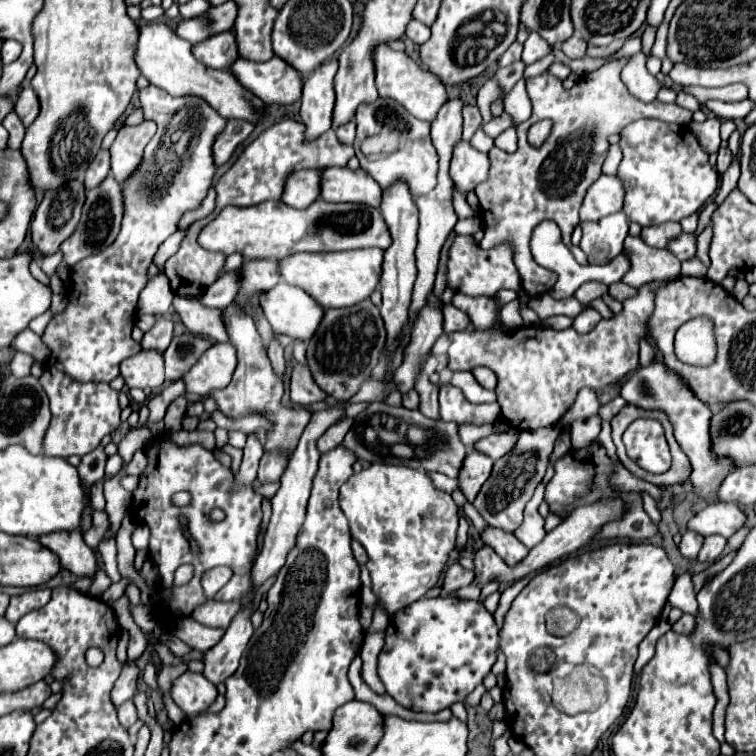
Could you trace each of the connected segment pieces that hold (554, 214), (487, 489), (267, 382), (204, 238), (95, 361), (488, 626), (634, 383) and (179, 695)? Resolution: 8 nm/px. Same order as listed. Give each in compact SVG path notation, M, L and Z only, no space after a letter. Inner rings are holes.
M619 62L605 64L605 72L589 72L585 74L571 90L565 90L561 80L543 72L541 76L527 80L527 94L533 104L533 114L529 120L517 126L519 148L513 154L491 148L491 172L489 180L477 184L475 194L481 202L481 218L483 218L483 240L479 246L483 250L493 248L503 240L513 240L515 244L515 264L519 268L525 292L547 294L555 282L555 272L541 268L531 254L529 240L533 228L541 220L553 220L561 232L565 246L573 252L577 262L588 264L586 254L579 246L571 244L571 234L580 223L579 209L581 208L587 188L601 176L601 166L605 162L605 154L609 150L609 136L621 132L627 124L639 118L655 118L661 122L673 124L689 124L691 110L685 110L677 104L641 102L629 94L625 84L621 82L621 72L615 66ZM539 120L551 120L553 128L549 138L541 146L533 146L527 142L529 128Z
M561 424L537 428L537 430L521 430L517 444L513 446L513 452L507 456L501 456L495 460L493 472L483 484L481 492L477 494L473 506L483 516L483 520L495 528L501 528L505 532L513 532L521 520L523 520L523 508L531 500L537 484L543 480L549 456L553 452L553 444L561 432Z
M237 302L229 304L227 308L221 308L221 318L225 322L229 342L237 350L237 368L235 368L233 378L231 378L227 388L211 392L211 396L217 402L217 408L225 416L229 416L231 420L239 420L239 418L245 418L245 416L267 418L271 426L269 426L269 432L267 433L264 451L283 450L292 453L297 446L297 438L299 438L299 434L303 433L311 414L307 410L289 410L281 404L281 398L283 398L283 392L285 392L283 378L277 376L277 372L273 372L271 360L267 356L263 338L257 332L255 320Z
M267 200L249 208L225 208L211 224L203 228L199 234L199 244L205 250L223 252L227 256L241 252L245 260L283 260L285 256L297 252L335 252L373 246L387 250L391 244L391 234L385 220L381 220L381 212L365 204L335 204L317 200L309 208L297 210L289 208L287 204Z
M155 86L139 90L139 96L145 118L157 120L157 134L147 144L137 172L133 172L133 176L129 176L129 180L121 184L125 196L125 216L121 222L121 232L109 248L101 250L95 256L89 256L87 260L81 260L81 264L75 264L71 268L67 306L61 314L53 316L43 334L43 342L51 350L47 364L65 372L77 382L111 382L115 376L119 376L121 360L141 350L141 344L131 338L131 330L135 326L139 294L149 282L147 270L159 246L179 228L179 220L183 218L183 214L203 204L215 176L211 144L217 138L217 132L221 132L227 122L201 98L173 98Z
M421 598L395 614L395 620L387 628L385 646L379 654L379 678L383 680L387 694L401 706L417 712L439 712L455 702L463 702L467 694L475 690L495 664L499 648L499 630L493 616L479 600L461 598Z
M653 362L647 368L639 366L639 372L633 378L629 378L625 382L625 386L621 388L621 396L629 404L635 404L639 408L649 408L649 410L659 408L669 414L669 420L675 428L675 438L681 444L683 452L689 456L691 466L693 466L689 482L693 484L695 494L709 504L721 502L721 498L719 498L721 480L725 480L725 476L735 470L735 464L733 464L733 460L729 460L729 456L713 456L713 444L709 438L711 410L697 396L693 396L693 392L681 382L681 376L657 362Z
M189 670L183 672L179 678L175 678L171 686L173 702L187 716L195 716L205 708L209 708L215 696L217 696L217 688L209 680L205 680L205 676Z

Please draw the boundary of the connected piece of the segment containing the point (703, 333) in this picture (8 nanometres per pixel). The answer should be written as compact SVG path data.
M705 316L683 324L675 334L675 354L681 362L691 366L709 366L717 356L717 342L709 338L713 324Z

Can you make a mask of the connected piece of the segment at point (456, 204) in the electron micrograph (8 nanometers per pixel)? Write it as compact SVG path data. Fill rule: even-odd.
M453 186L453 208L455 208L455 212L457 212L459 218L467 218L467 216L473 216L473 214L475 214L475 212L471 210L471 206L467 204L465 194L463 194L457 186Z

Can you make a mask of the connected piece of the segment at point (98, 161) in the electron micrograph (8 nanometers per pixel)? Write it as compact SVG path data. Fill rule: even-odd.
M99 150L99 154L95 156L95 160L89 164L85 172L85 190L101 184L101 180L105 180L107 174L109 174L109 152Z

